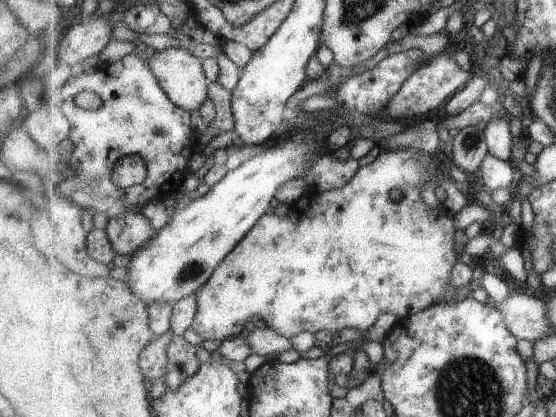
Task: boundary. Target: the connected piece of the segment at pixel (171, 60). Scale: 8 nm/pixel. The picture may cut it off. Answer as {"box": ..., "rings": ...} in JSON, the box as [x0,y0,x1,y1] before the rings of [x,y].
{"box":[146,46,210,111],"rings":[[[174,46],[156,51],[151,57],[146,59],[154,75],[159,79],[160,85],[168,97],[178,106],[186,111],[197,109],[208,99],[208,86],[210,81],[204,75],[202,59],[188,48],[175,48]]]}

